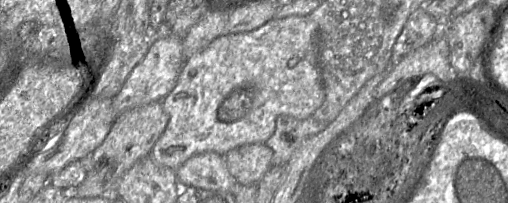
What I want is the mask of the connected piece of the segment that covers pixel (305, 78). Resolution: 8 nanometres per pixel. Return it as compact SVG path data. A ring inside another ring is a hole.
M289 16L281 19L272 19L250 32L223 35L214 39L205 49L188 58L182 65L175 87L162 100L164 110L168 116L168 123L164 132L154 144L150 157L159 165L176 171L190 157L199 153L214 152L223 156L228 151L242 145L265 144L275 131L278 116L287 115L298 119L309 118L322 106L324 99L325 92L319 64L318 29L309 16Z

